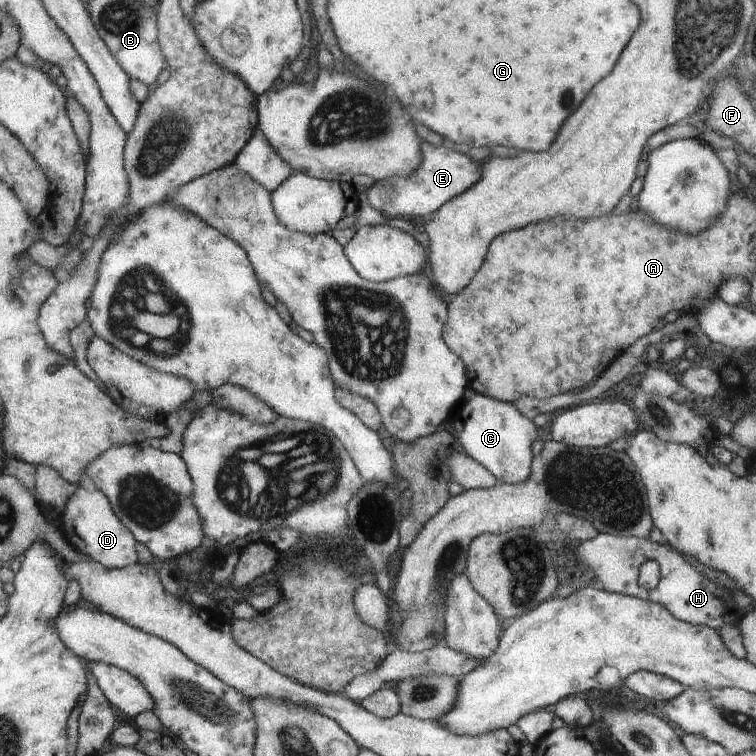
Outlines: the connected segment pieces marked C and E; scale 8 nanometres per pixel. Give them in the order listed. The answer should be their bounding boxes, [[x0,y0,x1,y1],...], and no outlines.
[[448,393,538,484],[367,140,480,218]]

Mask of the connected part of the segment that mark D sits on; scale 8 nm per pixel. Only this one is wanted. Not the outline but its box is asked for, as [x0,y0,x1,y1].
[59,485,138,569]

